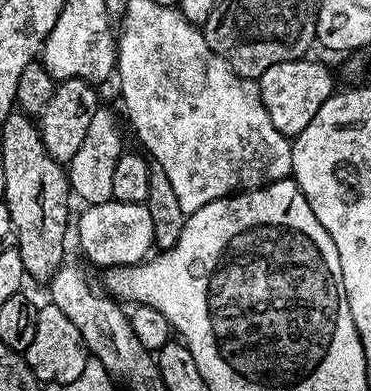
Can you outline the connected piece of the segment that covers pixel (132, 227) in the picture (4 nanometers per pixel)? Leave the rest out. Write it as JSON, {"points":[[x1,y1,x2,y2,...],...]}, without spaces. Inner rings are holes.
{"points":[[109,200,86,206,77,225,79,245,84,255,95,265,110,269,135,266,144,262,154,248,153,217,144,203]]}

